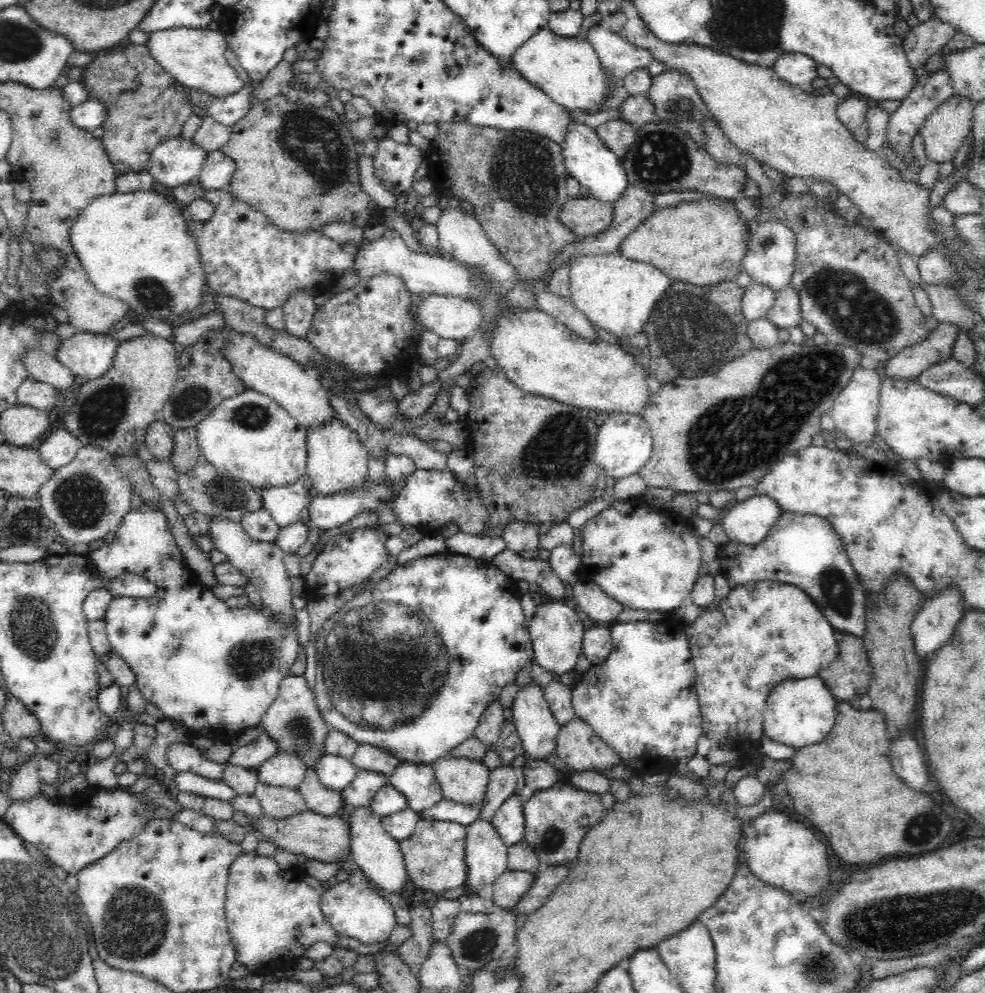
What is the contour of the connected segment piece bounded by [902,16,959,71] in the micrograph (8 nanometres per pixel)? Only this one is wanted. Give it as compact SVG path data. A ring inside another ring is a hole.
M931 16L928 20L911 27L903 39L903 51L909 65L921 71L926 60L936 54L953 37L959 35L954 25Z

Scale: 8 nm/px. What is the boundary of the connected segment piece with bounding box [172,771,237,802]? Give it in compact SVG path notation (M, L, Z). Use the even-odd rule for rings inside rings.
M193 772L176 773L172 779L180 792L188 792L222 801L232 801L237 793L223 779L212 780Z

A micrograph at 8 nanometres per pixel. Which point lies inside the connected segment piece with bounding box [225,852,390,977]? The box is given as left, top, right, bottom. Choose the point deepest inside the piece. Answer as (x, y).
(273, 918)

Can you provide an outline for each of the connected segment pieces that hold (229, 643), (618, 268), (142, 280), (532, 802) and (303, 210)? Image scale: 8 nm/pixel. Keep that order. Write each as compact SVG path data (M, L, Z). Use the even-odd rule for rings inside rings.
M143 502L142 506L138 509L131 509L130 512L124 516L117 530L107 539L105 545L92 551L89 555L91 562L103 576L112 577L117 574L139 573L144 575L150 583L156 585L156 592L154 596L150 596L150 598L112 598L103 617L111 651L122 657L126 665L130 667L131 672L134 673L135 676L135 686L138 687L138 690L142 693L142 697L144 697L146 703L150 702L154 704L154 706L158 706L158 708L162 710L164 719L184 725L188 728L188 733L192 733L195 737L209 736L213 738L215 742L228 740L249 728L254 728L258 726L258 724L261 724L261 719L265 716L266 709L271 705L271 702L275 700L275 697L278 696L280 684L282 680L290 674L289 671L300 652L298 639L295 636L294 630L287 630L287 627L283 626L282 623L274 618L271 612L265 607L257 609L255 605L250 604L250 606L246 606L246 608L231 609L229 605L226 604L226 601L216 597L211 590L206 590L206 588L198 582L199 578L196 578L196 574L186 564L186 559L182 556L180 549L178 549L178 545L173 537L173 532L169 527L164 513L151 502Z
M618 251L574 257L569 262L569 269L569 289L574 307L582 312L582 315L586 316L592 325L603 328L620 339L627 339L642 332L657 300L674 281L657 266L646 261L635 261L633 258L621 256Z
M154 191L116 192L91 201L69 234L73 250L97 291L127 302L139 316L164 320L170 326L180 314L202 304L205 265L196 234L188 236L186 232L183 211Z
M561 772L561 778L547 790L536 791L530 800L525 802L522 812L525 816L525 838L536 853L539 862L550 866L560 867L572 865L579 855L579 846L585 834L605 815L600 794L580 790L572 784L571 777L575 773Z
M284 94L273 96L255 110L250 110L230 128L230 140L220 148L236 163L236 171L227 190L236 200L245 203L280 231L297 235L322 230L326 224L352 224L368 228L380 222L380 207L370 204L368 194L360 188L360 174L356 142L348 126L344 126L338 114L328 105L314 105L304 98L290 101Z

